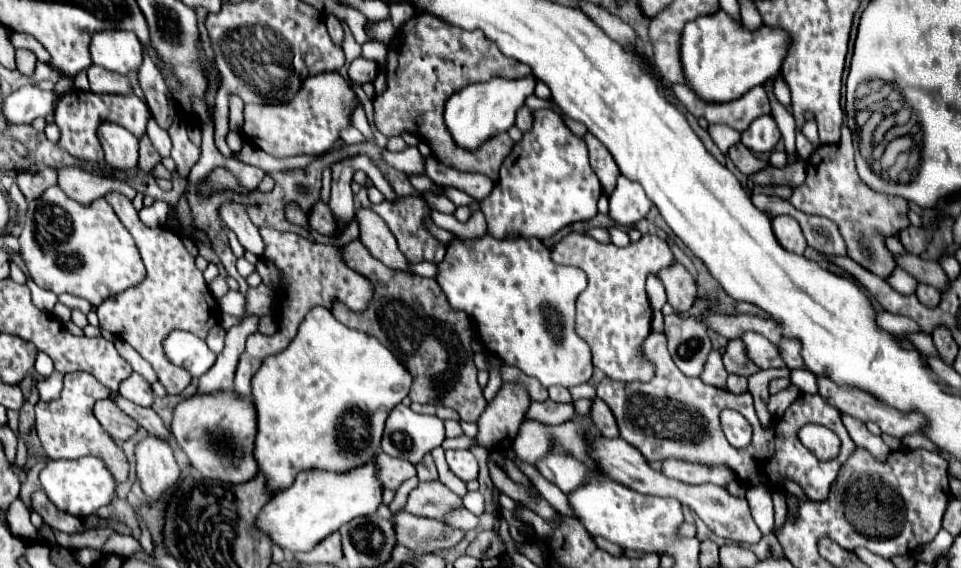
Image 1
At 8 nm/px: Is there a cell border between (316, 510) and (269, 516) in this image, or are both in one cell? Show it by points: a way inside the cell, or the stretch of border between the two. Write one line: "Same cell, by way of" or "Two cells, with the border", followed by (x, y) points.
Same cell, by way of (305, 501)

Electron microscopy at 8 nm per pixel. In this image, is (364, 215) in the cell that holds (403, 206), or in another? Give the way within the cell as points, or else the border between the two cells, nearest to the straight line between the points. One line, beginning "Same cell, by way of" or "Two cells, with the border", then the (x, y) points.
Two cells, with the border (372, 208), (372, 211), (380, 215), (383, 222), (386, 222), (388, 229), (396, 238), (400, 251), (406, 256), (409, 264)

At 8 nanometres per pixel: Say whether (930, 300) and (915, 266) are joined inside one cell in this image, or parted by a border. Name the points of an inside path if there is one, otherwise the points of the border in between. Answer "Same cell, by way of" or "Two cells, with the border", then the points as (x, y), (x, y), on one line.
Two cells, with the border (917, 282), (934, 286), (940, 292)

